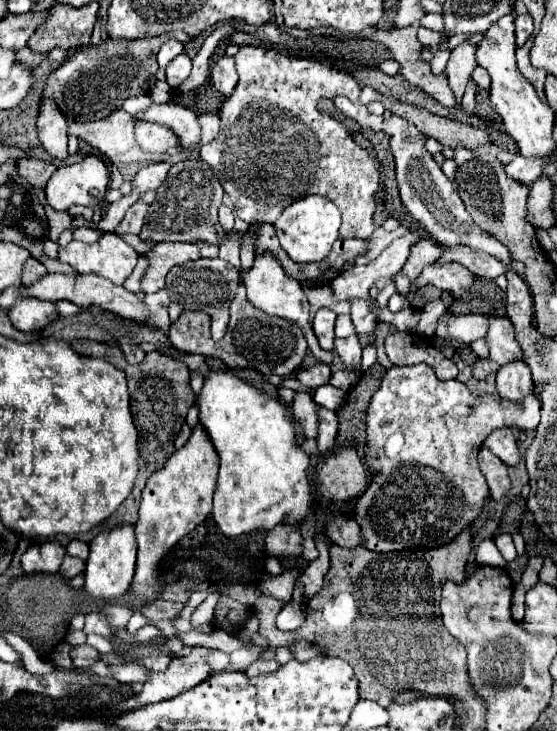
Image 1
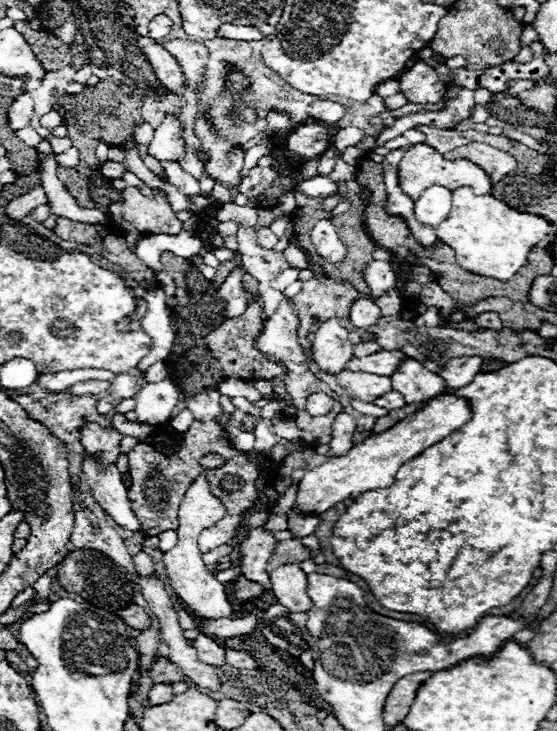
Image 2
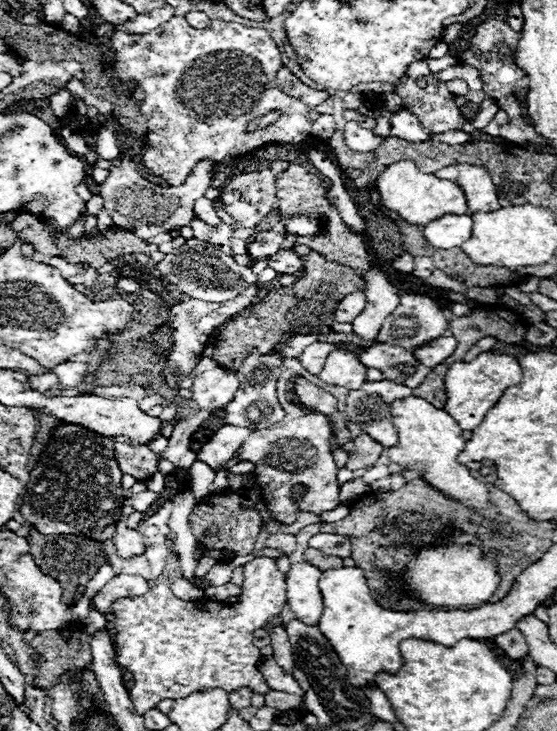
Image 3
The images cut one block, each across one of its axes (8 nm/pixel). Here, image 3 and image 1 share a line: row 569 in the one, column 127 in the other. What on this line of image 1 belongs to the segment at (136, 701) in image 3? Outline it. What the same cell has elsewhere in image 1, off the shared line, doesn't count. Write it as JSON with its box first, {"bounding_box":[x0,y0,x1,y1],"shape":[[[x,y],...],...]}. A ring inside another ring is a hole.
{"bounding_box":[58,232,138,284],"shape":[[[106,232],[98,242],[94,244],[86,244],[86,242],[78,242],[72,240],[68,246],[60,248],[58,252],[60,262],[70,264],[78,274],[96,274],[96,276],[104,276],[106,280],[110,280],[112,284],[124,284],[124,280],[132,274],[138,254],[134,252],[132,246],[128,246],[120,236]]]}

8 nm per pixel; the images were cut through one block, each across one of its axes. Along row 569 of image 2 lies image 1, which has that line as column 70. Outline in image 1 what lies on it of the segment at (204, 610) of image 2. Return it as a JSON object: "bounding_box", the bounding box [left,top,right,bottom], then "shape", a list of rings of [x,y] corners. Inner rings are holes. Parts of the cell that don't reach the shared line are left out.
{"bounding_box":[46,156,110,222],"shape":[[[86,156],[72,166],[60,166],[58,172],[46,184],[48,204],[54,210],[68,210],[74,204],[90,206],[94,210],[94,222],[102,218],[102,200],[92,192],[106,192],[110,172],[100,156]]]}

